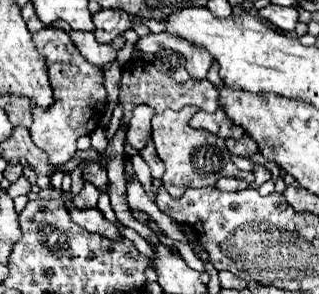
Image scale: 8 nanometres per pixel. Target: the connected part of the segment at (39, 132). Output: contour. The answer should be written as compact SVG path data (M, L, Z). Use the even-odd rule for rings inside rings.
M43 27L39 33L33 35L33 41L37 45L37 51L47 61L49 81L51 81L51 89L55 93L53 95L55 101L49 109L41 109L41 107L31 109L33 123L29 127L29 133L35 141L35 145L41 147L49 155L49 161L53 165L63 165L75 155L75 151L77 151L75 141L81 135L93 133L101 123L101 117L103 117L105 105L107 105L103 71L101 71L101 67L91 65L75 49L71 37L59 27Z

